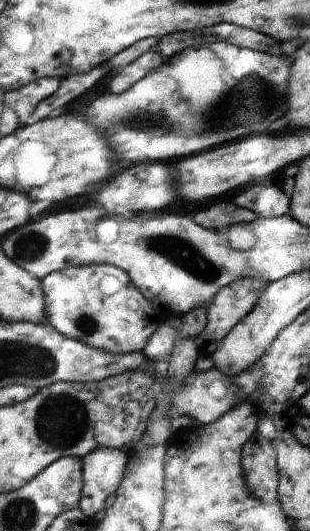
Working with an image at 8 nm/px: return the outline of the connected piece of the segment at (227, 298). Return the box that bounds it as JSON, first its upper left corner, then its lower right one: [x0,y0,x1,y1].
[194,277,269,357]

